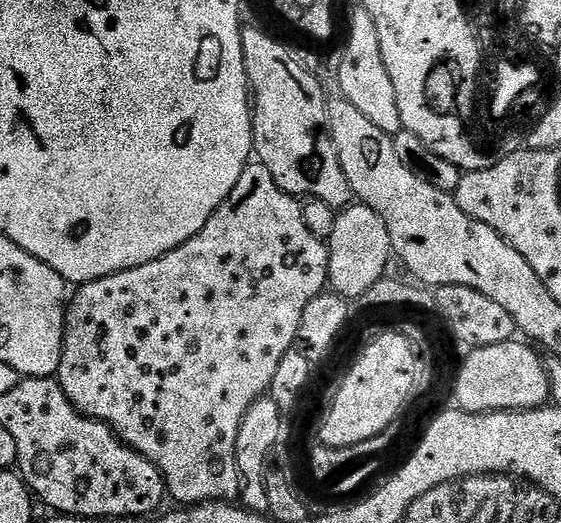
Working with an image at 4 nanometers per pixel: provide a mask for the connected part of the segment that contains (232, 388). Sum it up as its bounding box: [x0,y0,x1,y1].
[58,160,328,504]

